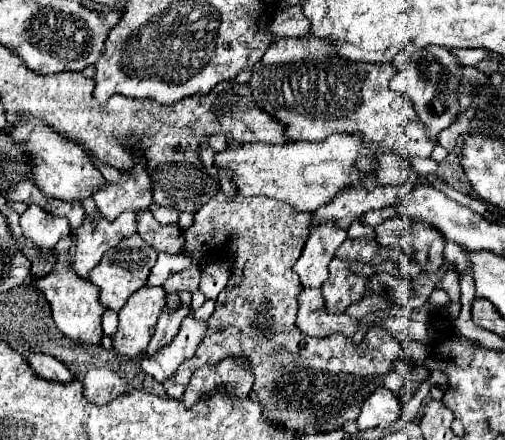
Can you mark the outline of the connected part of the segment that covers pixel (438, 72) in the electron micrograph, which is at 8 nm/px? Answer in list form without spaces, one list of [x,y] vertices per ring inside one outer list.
[[[430,45],[422,53],[412,53],[406,69],[396,71],[396,75],[390,79],[390,89],[402,93],[414,103],[416,115],[420,117],[420,123],[428,127],[426,131],[434,143],[438,143],[438,133],[452,125],[452,119],[458,111],[458,73],[460,65],[448,53],[448,49]]]

